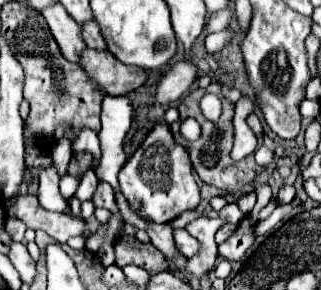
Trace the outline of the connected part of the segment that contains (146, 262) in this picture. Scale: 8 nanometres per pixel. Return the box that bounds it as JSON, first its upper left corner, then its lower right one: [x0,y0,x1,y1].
[116,242,168,274]

